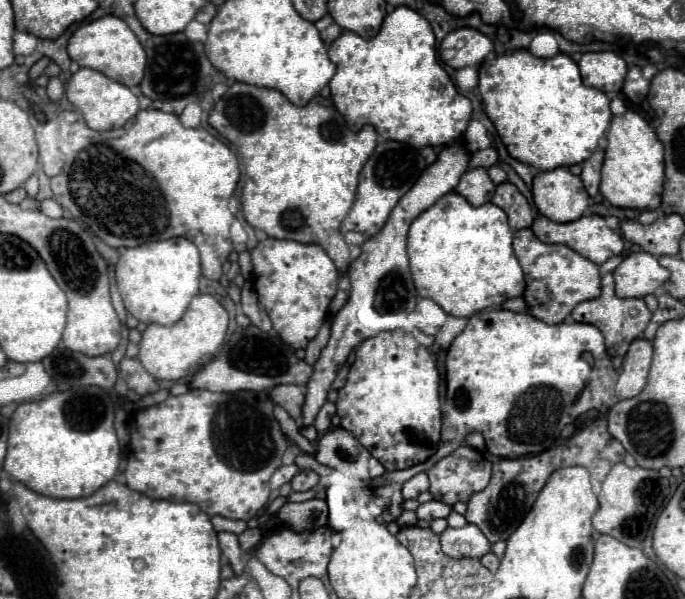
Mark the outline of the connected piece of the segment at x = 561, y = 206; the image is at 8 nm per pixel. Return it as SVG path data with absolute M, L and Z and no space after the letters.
M554 168L548 172L540 172L532 184L532 198L538 212L554 222L572 222L580 218L590 202L580 176L574 176L568 168Z

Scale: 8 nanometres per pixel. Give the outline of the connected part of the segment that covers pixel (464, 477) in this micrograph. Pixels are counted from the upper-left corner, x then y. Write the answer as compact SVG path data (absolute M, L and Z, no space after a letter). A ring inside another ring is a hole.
M460 446L452 454L436 462L426 474L430 478L430 494L434 496L434 500L454 506L456 502L468 502L472 494L484 490L484 486L490 480L490 472L492 472L492 462L482 452L470 446Z

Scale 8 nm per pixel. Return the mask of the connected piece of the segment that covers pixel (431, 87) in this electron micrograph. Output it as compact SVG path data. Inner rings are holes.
M398 6L390 12L382 22L380 32L370 40L364 40L354 32L342 32L330 44L328 56L336 64L336 74L330 80L332 102L352 132L370 124L386 140L404 142L416 148L446 146L458 140L472 120L470 100L456 90L446 70L436 60L436 40L428 20L406 6Z

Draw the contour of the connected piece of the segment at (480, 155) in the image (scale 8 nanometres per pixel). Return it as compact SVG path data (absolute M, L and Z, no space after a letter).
M486 148L486 150L478 150L470 156L470 162L468 162L468 168L490 168L498 162L498 154L494 148Z

